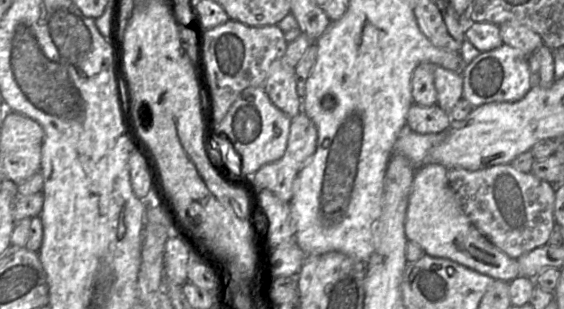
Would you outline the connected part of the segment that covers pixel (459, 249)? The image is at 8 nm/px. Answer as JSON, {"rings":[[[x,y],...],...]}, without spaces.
{"rings":[[[426,163],[416,169],[405,218],[405,234],[409,241],[419,245],[425,254],[455,261],[495,280],[510,282],[520,277],[519,263],[497,248],[464,213],[447,179],[448,169],[439,163]]]}

